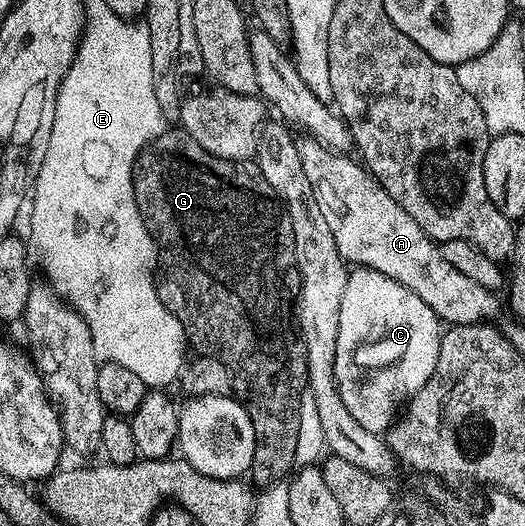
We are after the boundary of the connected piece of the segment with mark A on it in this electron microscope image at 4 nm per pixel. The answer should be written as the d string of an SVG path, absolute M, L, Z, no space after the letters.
M303 138L298 141L299 153L301 154L301 166L305 166L305 178L309 178L309 186L313 186L313 194L317 198L317 206L321 206L321 214L325 214L325 222L329 225L329 231L333 233L333 242L337 242L337 250L343 255L344 261L348 265L358 266L360 268L372 268L381 274L385 274L389 278L393 278L393 282L401 282L401 286L405 286L409 290L413 290L413 294L417 294L417 298L421 298L421 302L425 302L425 306L429 306L435 315L439 317L444 325L452 324L481 324L484 322L494 321L495 315L499 312L499 300L494 291L485 286L477 286L477 282L472 282L470 278L465 278L465 274L461 274L461 270L456 270L451 263L445 262L445 254L442 247L436 241L429 238L429 234L425 234L425 230L421 230L421 226L417 226L417 222L413 222L413 218L409 218L409 214L405 214L405 210L401 210L401 206L397 206L397 202L393 202L393 198L384 188L376 182L375 177L367 171L362 163L350 160L352 157L347 154L336 154L334 151L328 150L322 144L318 144L316 140Z

